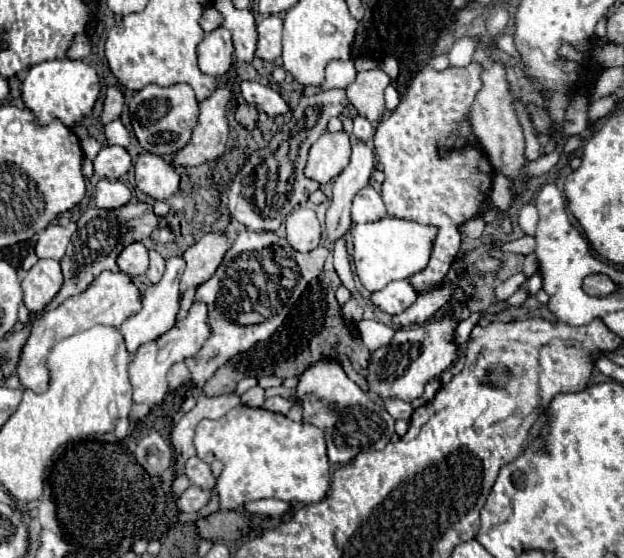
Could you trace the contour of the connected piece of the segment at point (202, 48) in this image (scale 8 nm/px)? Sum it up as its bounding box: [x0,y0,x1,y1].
[197,28,233,76]

